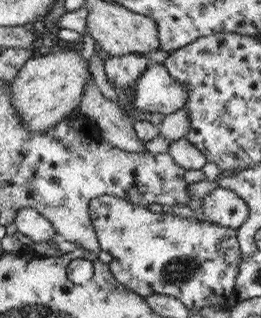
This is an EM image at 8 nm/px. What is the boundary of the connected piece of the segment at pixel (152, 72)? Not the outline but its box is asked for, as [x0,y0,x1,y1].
[132,64,189,113]

